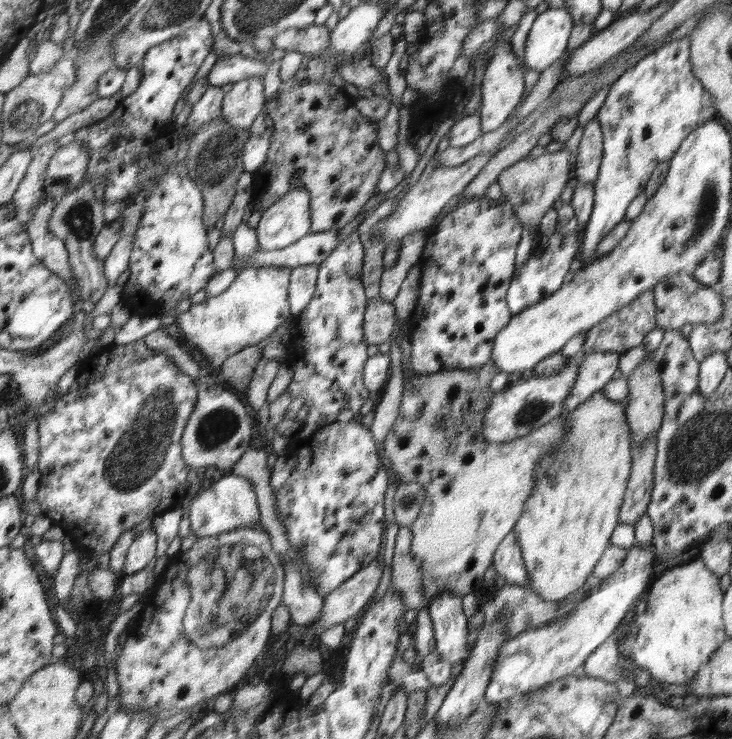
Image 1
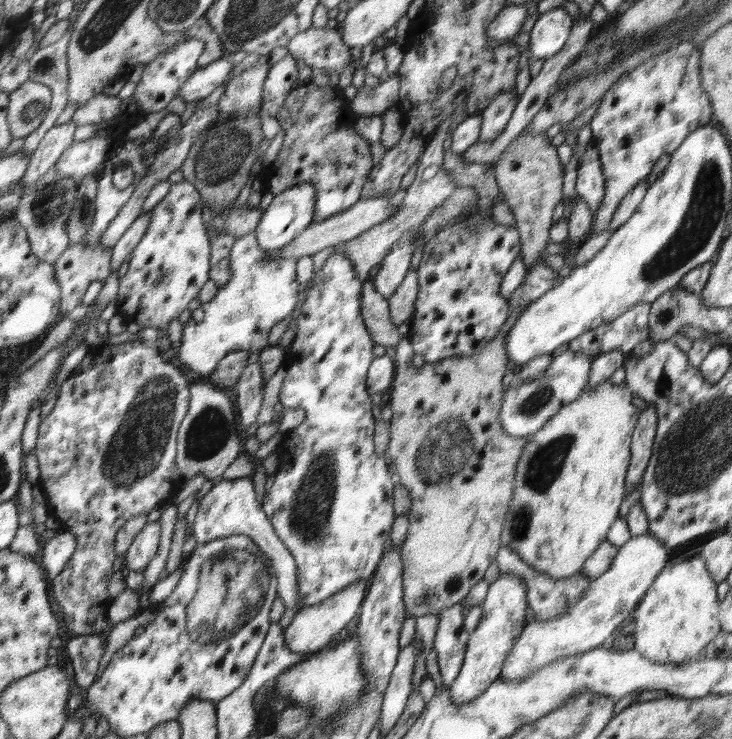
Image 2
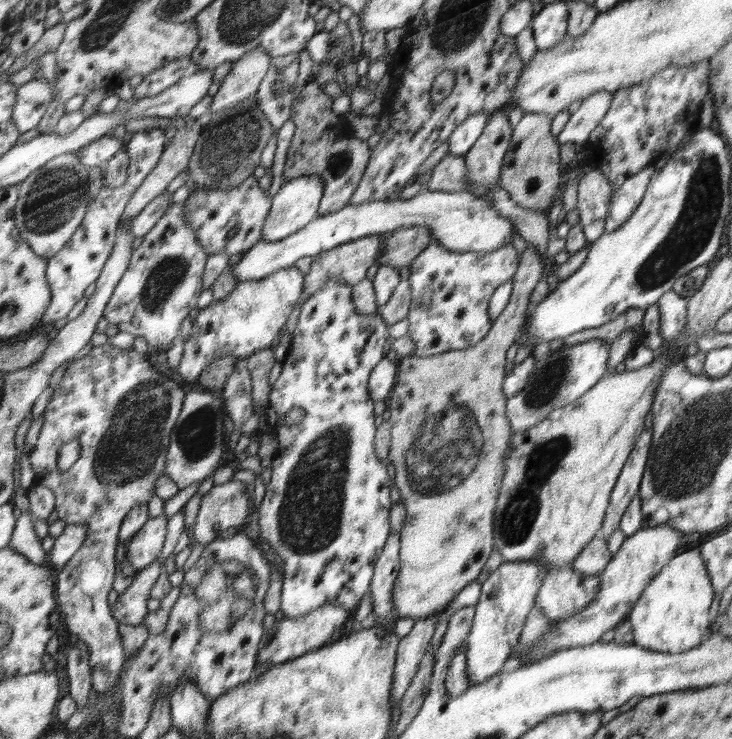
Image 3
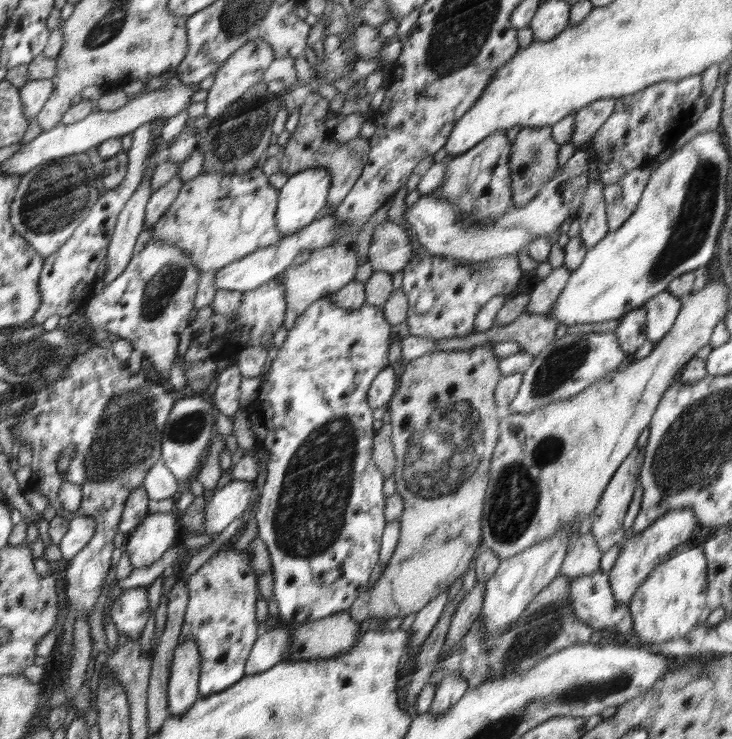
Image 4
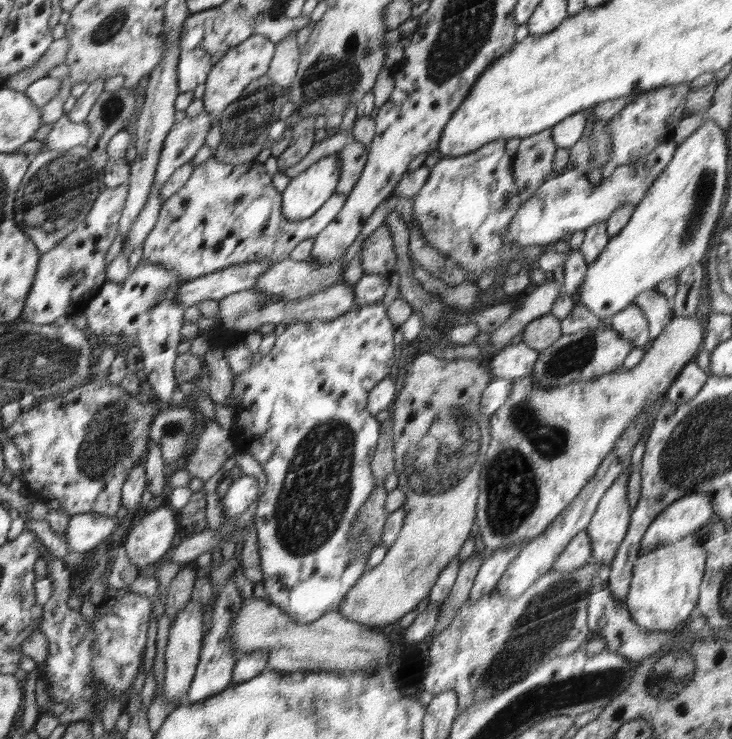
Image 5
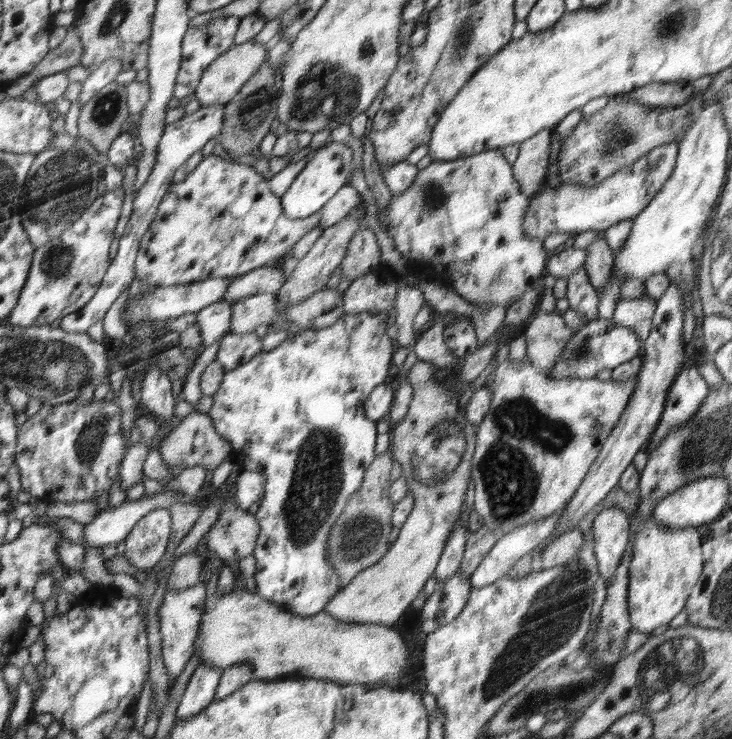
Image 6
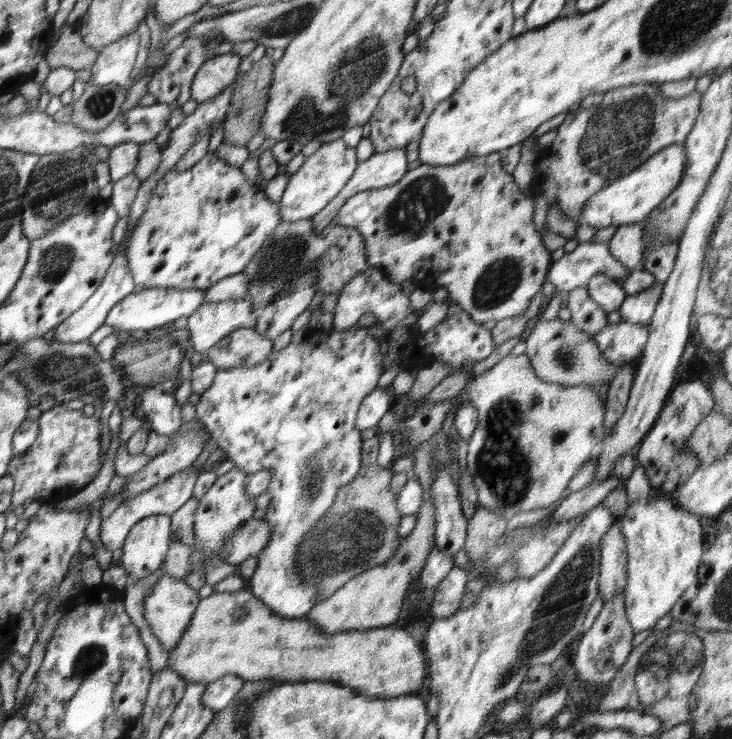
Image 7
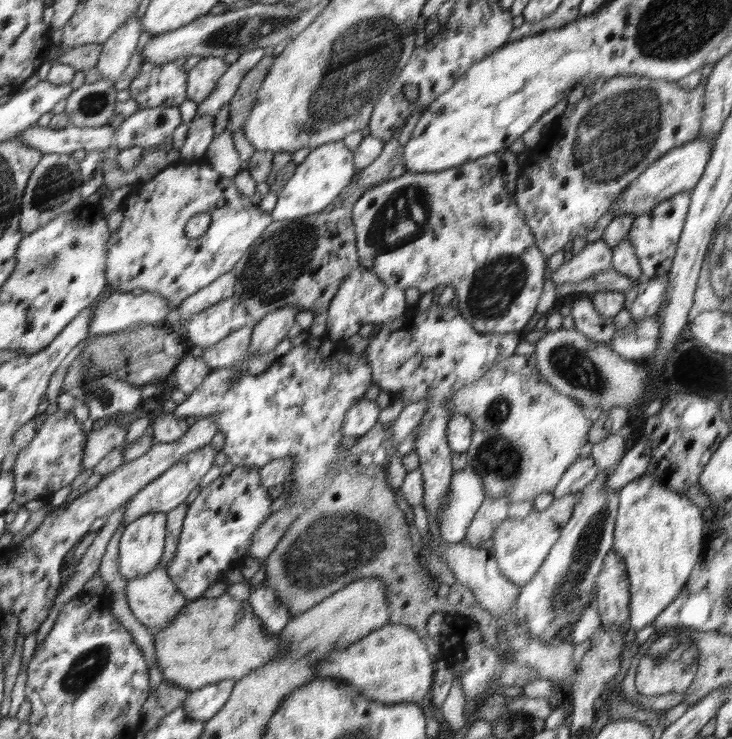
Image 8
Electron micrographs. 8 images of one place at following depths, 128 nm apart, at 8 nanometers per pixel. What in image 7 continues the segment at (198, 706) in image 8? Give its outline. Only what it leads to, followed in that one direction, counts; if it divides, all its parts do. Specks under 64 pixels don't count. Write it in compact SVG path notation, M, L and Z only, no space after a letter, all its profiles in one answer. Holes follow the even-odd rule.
M228 674L219 678L218 681L207 685L207 690L203 694L204 706L210 707L214 712L226 709L245 684L246 681L237 674Z

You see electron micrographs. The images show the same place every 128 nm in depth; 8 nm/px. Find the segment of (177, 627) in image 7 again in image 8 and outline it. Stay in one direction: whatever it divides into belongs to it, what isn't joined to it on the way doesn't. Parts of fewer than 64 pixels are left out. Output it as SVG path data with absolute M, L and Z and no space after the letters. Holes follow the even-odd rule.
M158 568L146 576L128 581L127 598L140 623L154 632L163 632L180 610L189 603L170 581L166 569Z

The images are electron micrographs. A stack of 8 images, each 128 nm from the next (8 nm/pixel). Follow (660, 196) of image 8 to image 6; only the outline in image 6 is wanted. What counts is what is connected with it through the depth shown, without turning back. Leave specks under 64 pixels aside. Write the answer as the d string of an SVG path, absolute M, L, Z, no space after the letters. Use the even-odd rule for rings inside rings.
M676 141L662 144L658 149L640 157L635 164L620 169L607 180L591 187L561 182L558 188L554 188L546 184L528 205L524 231L530 238L540 238L542 242L550 234L602 232L624 219L639 216L675 172L678 153L679 144Z

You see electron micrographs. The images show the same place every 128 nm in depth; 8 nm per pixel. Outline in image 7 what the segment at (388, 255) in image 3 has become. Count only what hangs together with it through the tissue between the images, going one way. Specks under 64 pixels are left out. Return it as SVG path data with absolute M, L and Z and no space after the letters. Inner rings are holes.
M312 217L296 222L284 221L278 225L271 240L252 258L243 270L250 279L250 288L246 299L254 309L266 309L287 285L298 281L304 273L318 269L319 290L322 296L338 293L343 286L362 270L369 266L370 255L367 253L366 239L356 227L342 226L336 222L328 224L322 232L315 233ZM318 261L318 264L316 264Z

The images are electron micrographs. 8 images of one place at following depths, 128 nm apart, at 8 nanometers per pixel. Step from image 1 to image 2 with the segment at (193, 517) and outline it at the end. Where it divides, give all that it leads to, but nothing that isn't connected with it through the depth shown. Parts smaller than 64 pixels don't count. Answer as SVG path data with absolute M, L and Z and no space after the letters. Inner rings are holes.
M241 477L232 480L222 480L202 498L194 522L192 522L192 535L196 545L202 545L216 539L232 535L249 536L267 559L271 569L277 575L277 594L284 602L286 608L300 612L304 606L304 599L298 595L298 567L292 553L274 532L272 523L263 511L261 503L256 500L256 490L253 480Z

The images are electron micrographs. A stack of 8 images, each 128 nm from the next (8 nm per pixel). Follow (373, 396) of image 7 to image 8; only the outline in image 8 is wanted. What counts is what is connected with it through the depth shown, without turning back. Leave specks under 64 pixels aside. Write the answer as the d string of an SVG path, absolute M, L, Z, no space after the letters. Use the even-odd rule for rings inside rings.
M366 398L356 406L352 406L343 423L344 438L347 436L361 437L368 433L379 422L380 412L376 399Z

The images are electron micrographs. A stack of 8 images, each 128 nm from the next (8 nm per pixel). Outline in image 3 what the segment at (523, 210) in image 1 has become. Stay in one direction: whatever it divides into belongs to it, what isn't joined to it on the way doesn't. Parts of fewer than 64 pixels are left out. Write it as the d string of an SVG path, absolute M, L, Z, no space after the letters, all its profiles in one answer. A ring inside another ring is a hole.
M528 111L523 114L512 137L510 149L503 160L503 170L499 178L504 190L510 193L515 204L528 210L539 211L544 215L550 214L548 206L556 194L560 182L560 154L558 154L559 140L550 134L550 122L553 118L546 113ZM526 245L520 258L518 272L512 280L510 300L479 345L432 357L412 355L397 360L398 376L388 396L388 422L392 424L390 465L395 479L393 485L399 489L406 511L406 520L399 533L398 578L392 584L392 603L401 617L418 621L444 611L464 586L477 580L494 550L495 510L507 472L506 458L513 434L506 416L507 398L503 394L506 354L527 320L530 294L544 272L542 256L534 245Z

